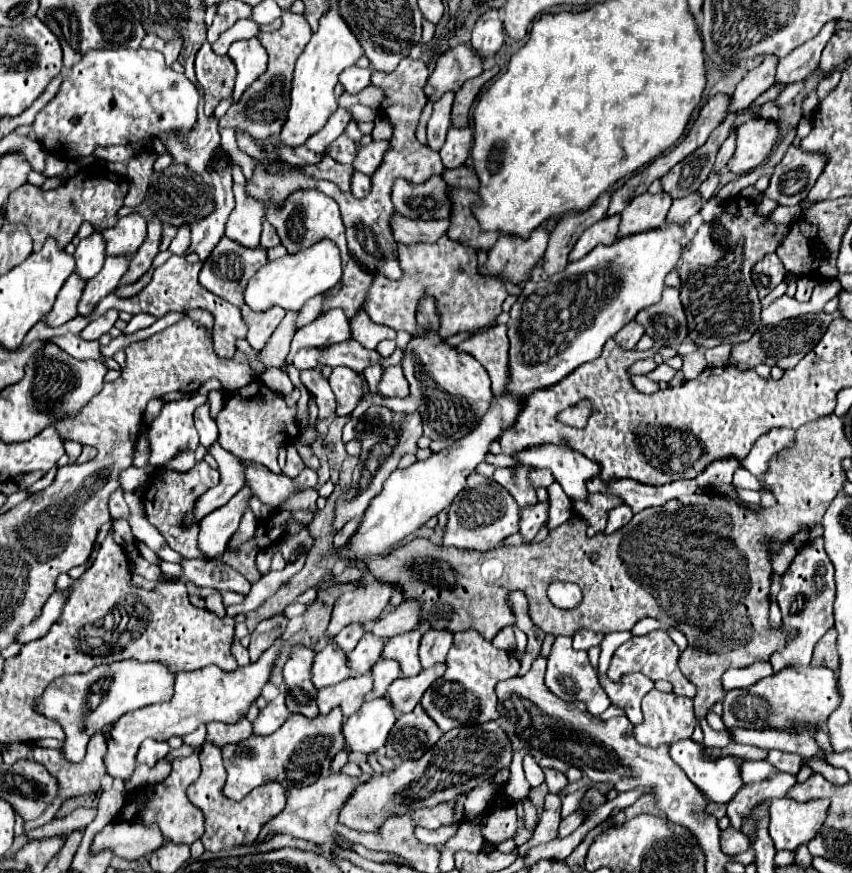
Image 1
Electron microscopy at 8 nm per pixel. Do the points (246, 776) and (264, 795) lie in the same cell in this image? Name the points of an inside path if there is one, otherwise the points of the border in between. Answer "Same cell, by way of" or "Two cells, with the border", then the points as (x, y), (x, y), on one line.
Two cells, with the border (221, 747), (223, 764), (227, 773), (222, 793), (227, 798), (241, 801), (254, 789), (269, 782), (281, 783), (287, 790)

